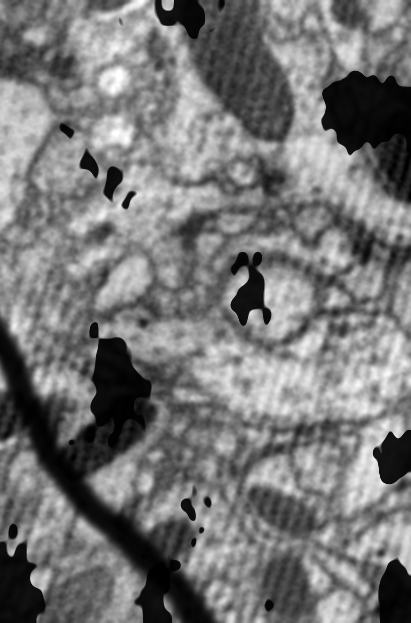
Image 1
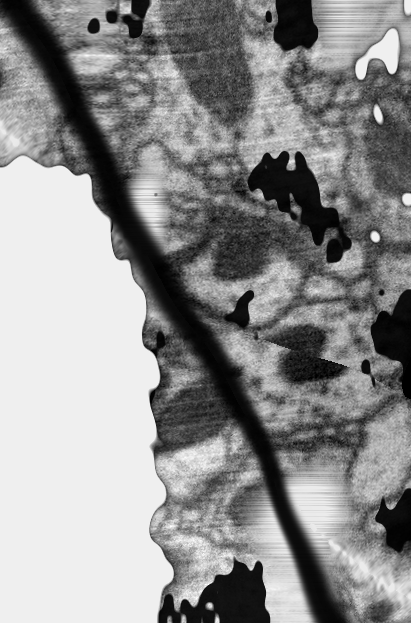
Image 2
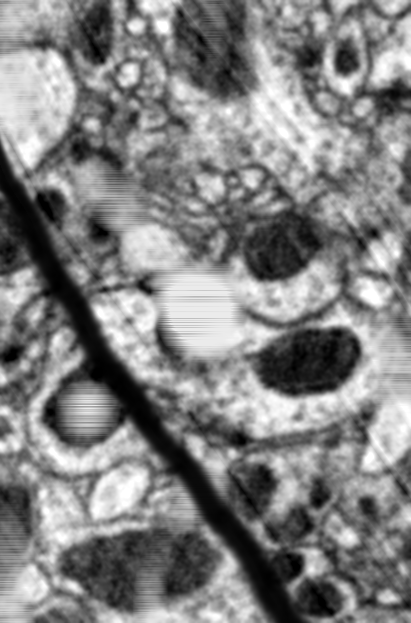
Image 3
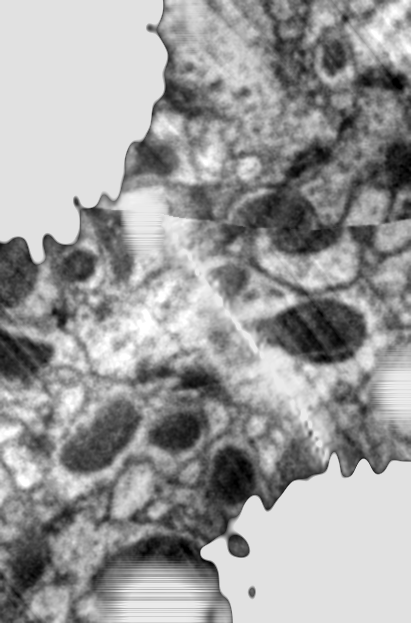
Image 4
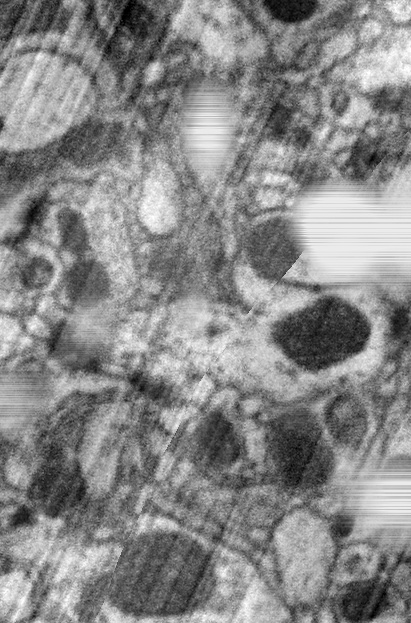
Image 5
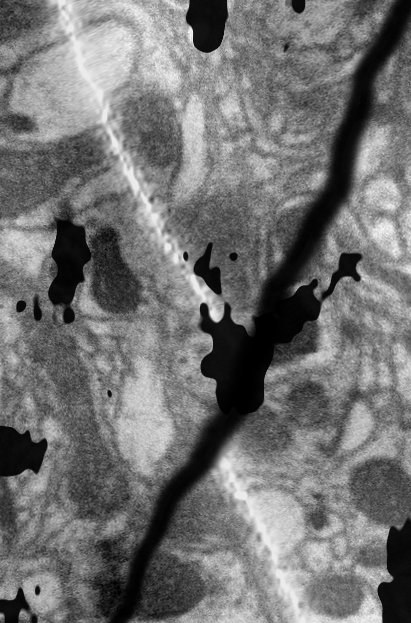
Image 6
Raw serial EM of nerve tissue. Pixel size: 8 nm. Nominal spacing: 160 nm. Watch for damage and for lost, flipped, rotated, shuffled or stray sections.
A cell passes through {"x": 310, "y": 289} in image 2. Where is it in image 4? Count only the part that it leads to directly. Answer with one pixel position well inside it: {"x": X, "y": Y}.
{"x": 389, "y": 277}

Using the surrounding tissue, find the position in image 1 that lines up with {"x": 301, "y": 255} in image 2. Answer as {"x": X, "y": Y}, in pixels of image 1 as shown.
{"x": 328, "y": 260}

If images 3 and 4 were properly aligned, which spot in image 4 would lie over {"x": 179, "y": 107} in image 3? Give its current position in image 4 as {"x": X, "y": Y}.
{"x": 178, "y": 97}

